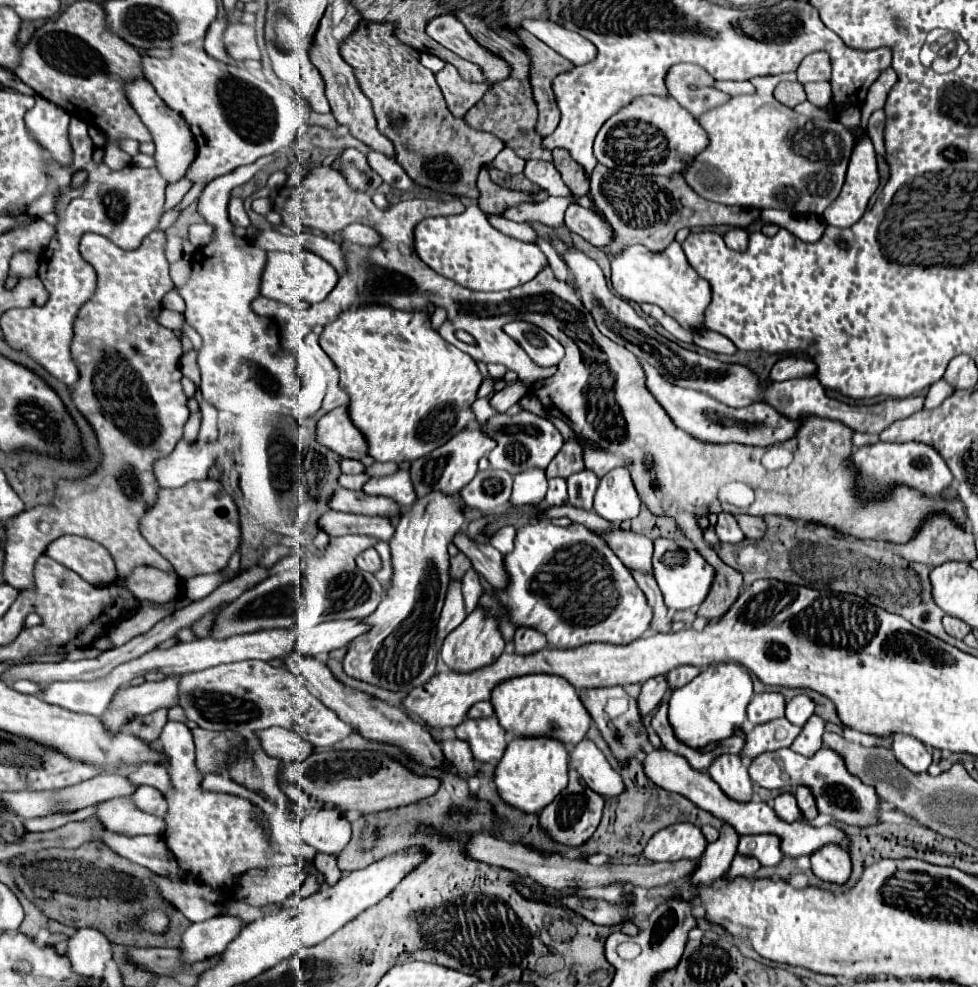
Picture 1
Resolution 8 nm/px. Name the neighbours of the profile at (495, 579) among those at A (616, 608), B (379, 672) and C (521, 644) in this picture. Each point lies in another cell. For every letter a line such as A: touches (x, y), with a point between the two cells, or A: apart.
A: touches (506, 575)
B: touches (455, 532)
C: apart

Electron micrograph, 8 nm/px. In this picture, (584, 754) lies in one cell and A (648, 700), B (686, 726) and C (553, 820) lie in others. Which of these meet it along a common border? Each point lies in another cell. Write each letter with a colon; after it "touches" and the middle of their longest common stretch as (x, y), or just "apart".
A: apart
B: apart
C: touches (588, 787)

